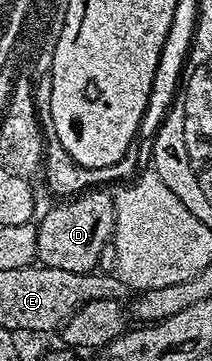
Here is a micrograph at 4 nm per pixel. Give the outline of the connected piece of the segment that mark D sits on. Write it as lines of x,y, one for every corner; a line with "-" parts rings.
90,190
76,198
57,202
49,213
37,224
37,260
44,267
55,270
71,270
72,272
92,272
98,266
105,247
110,247
115,226
115,206
113,205
114,193
109,190

